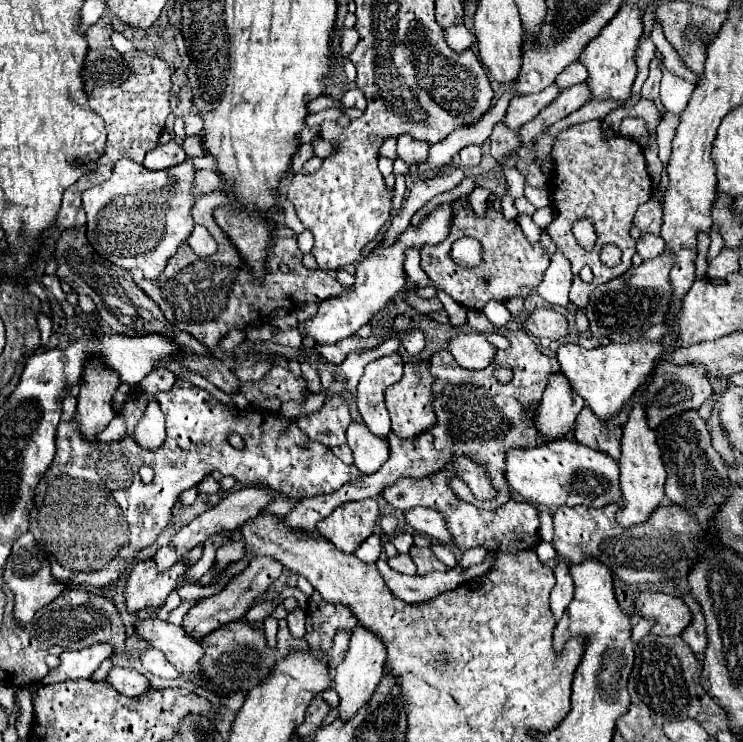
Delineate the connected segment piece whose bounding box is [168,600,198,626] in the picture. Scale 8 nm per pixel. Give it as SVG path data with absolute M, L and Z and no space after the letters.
M182 600L182 603L176 609L174 609L172 612L170 612L168 621L176 626L180 626L186 612L188 612L188 610L196 602L198 602L198 601L184 601L184 600Z

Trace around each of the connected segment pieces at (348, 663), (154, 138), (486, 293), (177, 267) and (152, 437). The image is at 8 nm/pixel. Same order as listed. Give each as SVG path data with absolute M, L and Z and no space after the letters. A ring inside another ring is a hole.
M356 626L356 632L350 638L350 648L342 664L336 668L334 676L334 690L340 696L340 706L338 706L338 720L350 720L368 700L372 698L382 674L384 674L384 660L386 660L386 650L384 644L366 628Z
M146 52L124 54L124 60L128 62L130 72L132 72L132 76L126 82L122 82L120 86L114 86L114 88L106 88L106 86L92 88L88 92L90 108L96 114L100 114L106 124L108 142L106 142L106 150L104 150L102 158L96 162L96 170L90 176L84 176L84 180L70 186L68 192L64 192L64 202L62 202L58 220L56 220L56 228L64 230L64 228L84 226L86 212L82 208L80 194L86 188L92 188L92 186L108 180L108 176L112 172L112 164L116 164L116 160L130 158L130 160L136 160L138 164L142 164L146 152L150 152L158 145L158 138L160 138L166 118L170 114L170 100L168 100L168 92L172 86L170 84L170 68L162 58L158 58L154 54L146 54Z
M488 210L484 218L478 218L472 212L462 214L458 218L458 212L456 212L456 220L452 222L450 236L436 246L424 246L420 250L420 256L422 256L424 272L434 280L434 288L448 292L456 302L474 310L482 310L488 300L504 302L514 296L526 298L528 292L522 288L536 286L550 264L550 258L546 256L544 248L540 244L530 244L524 232L520 230L518 222L508 222L502 214L494 210ZM462 236L472 236L482 242L484 262L480 266L474 268L460 266L450 258L450 246Z
M222 188L202 194L196 198L196 204L192 208L194 222L208 228L208 232L214 236L218 244L218 252L214 256L196 256L188 242L180 244L178 252L168 260L166 270L162 272L160 280L150 282L140 276L140 270L134 268L132 278L134 282L160 306L164 316L180 330L188 332L196 340L200 340L208 348L216 348L220 340L226 336L228 330L234 328L246 328L250 322L264 322L270 318L274 310L292 310L298 308L302 302L322 302L330 296L338 296L342 292L342 286L326 274L324 270L308 270L302 264L302 254L298 250L296 234L286 224L268 220L268 226L272 230L272 246L268 248L268 260L264 262L264 278L256 278L252 270L244 264L240 252L234 248L232 240L218 228L214 220L214 210L222 204L232 204L236 208L236 202L232 196L228 196ZM278 264L286 264L290 268L288 274L282 274Z
M150 400L144 418L138 422L136 430L134 430L134 440L142 446L142 448L158 448L166 438L164 432L164 414L160 410L160 406L156 404L156 400Z

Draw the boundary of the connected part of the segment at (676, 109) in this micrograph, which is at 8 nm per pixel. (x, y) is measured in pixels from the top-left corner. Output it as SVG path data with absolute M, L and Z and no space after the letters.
M662 68L662 86L660 86L660 100L664 104L664 108L668 112L674 112L674 114L680 114L688 100L690 100L690 94L694 90L694 84L690 82L684 82L682 78L666 72Z

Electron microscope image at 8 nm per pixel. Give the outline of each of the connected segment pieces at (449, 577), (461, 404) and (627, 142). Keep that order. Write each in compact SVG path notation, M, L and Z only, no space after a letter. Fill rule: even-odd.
M472 548L472 550L464 552L462 558L458 560L458 564L454 568L450 568L448 572L430 572L426 576L400 574L400 572L392 570L384 560L378 560L376 566L378 566L380 574L384 576L390 592L404 602L414 604L414 602L432 600L432 598L440 596L442 592L458 588L464 582L464 572L470 566L480 564L486 554L488 552L484 552L484 548Z
M510 328L506 332L506 338L510 340L510 348L500 350L494 364L484 370L460 368L456 360L452 360L452 354L448 350L432 354L430 364L432 372L436 374L436 384L432 392L436 398L434 412L438 416L438 422L414 440L398 442L398 438L390 434L390 458L382 464L378 472L370 476L360 476L360 480L352 480L352 484L344 484L336 492L300 500L292 508L292 512L282 516L284 524L288 524L288 528L296 528L298 532L312 532L316 528L316 522L330 516L340 504L364 498L378 498L388 484L396 484L396 480L400 478L424 478L432 472L442 472L458 456L472 458L474 462L484 466L492 486L508 486L504 482L504 454L508 448L514 446L526 448L538 444L538 432L530 422L530 410L540 404L548 374L560 372L560 364L556 358L542 354L536 348L534 338L522 328ZM502 364L512 370L512 380L506 384L494 376L494 370Z
M590 120L584 124L576 124L568 130L562 130L560 136L556 138L552 158L554 158L554 168L548 180L548 190L550 190L552 206L556 210L556 218L548 226L548 234L552 242L556 244L556 248L572 264L574 282L570 288L570 300L578 308L586 308L588 296L592 294L596 286L622 276L632 266L632 257L636 254L636 248L634 248L636 240L630 236L632 218L638 206L644 204L644 200L652 198L652 180L646 172L646 160L644 160L642 148L630 138L606 136L600 120ZM586 216L594 222L594 228L598 234L592 250L584 250L582 246L578 246L572 234L572 226ZM606 242L612 242L622 248L622 262L616 268L606 268L598 260L598 250ZM586 264L594 272L594 280L590 284L584 284L578 278L578 272Z

